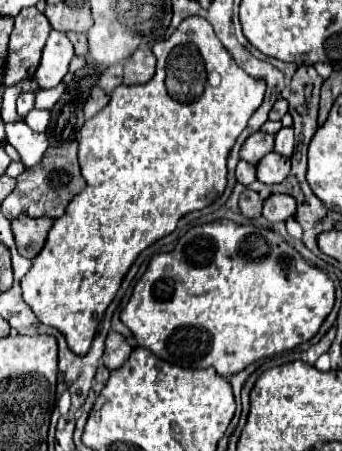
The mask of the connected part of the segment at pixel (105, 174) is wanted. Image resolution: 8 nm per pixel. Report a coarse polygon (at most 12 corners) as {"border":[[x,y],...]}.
{"border":[[204,18],[84,122],[22,278],[90,350],[138,254],[224,192],[264,100]]}

